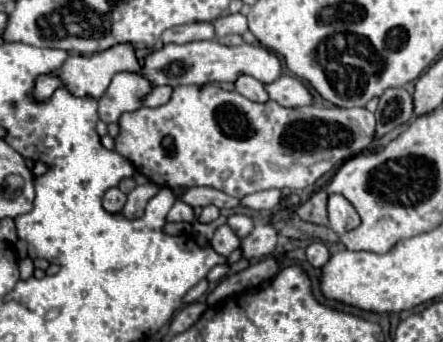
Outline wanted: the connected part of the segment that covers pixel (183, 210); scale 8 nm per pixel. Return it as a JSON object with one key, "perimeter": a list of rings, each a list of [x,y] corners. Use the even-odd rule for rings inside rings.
{"perimeter":[[[177,200],[175,204],[173,204],[173,208],[169,210],[169,214],[167,214],[167,222],[195,222],[195,214],[193,214],[193,208],[191,206],[187,206],[185,202],[181,202],[181,200]]]}

